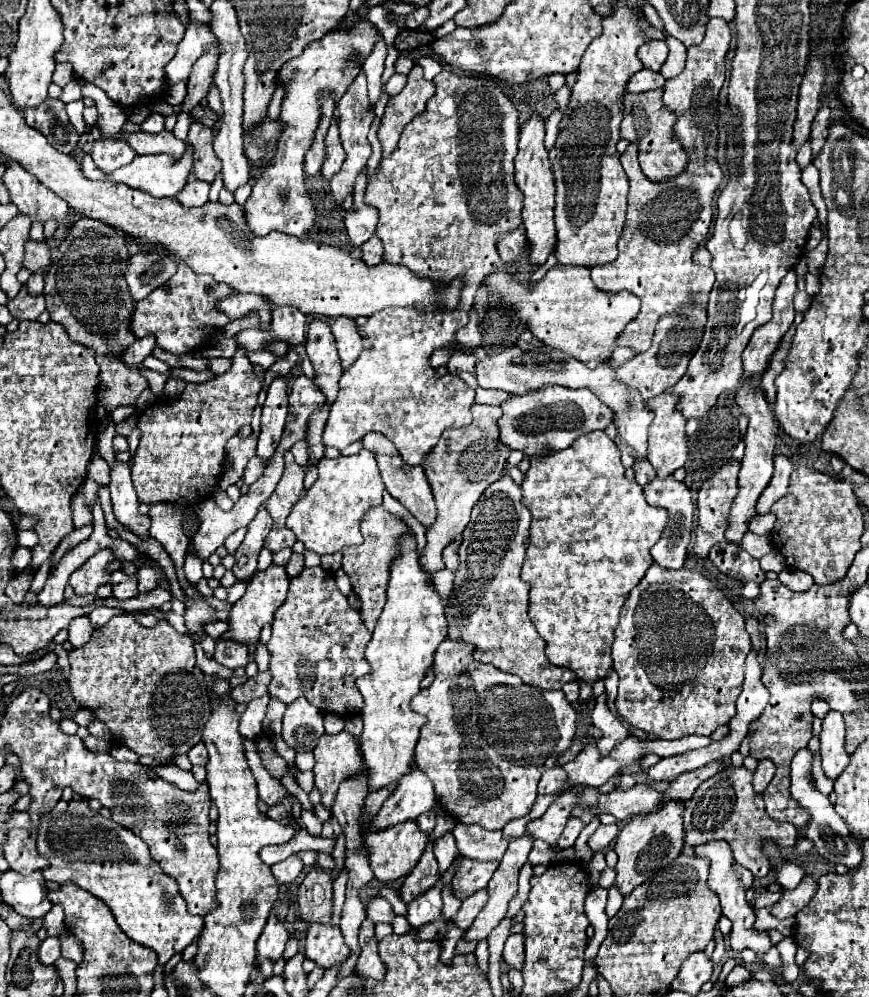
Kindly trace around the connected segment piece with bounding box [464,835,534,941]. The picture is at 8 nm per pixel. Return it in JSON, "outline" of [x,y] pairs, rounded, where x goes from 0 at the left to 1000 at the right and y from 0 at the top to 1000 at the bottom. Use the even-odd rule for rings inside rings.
{"outline":[[[601,838],[596,842],[589,842],[585,848],[585,854],[580,856],[573,872],[568,874],[568,880],[562,886],[562,904],[557,912],[545,922],[543,930],[534,936],[536,944],[555,944],[562,940],[562,936],[582,920],[585,906],[596,896],[596,874],[605,866],[608,856],[612,852],[612,840]]]}

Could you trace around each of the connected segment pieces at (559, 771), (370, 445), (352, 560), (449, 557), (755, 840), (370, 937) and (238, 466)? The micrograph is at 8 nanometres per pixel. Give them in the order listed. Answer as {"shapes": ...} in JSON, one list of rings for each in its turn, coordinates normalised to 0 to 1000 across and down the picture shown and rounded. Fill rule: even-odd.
{"shapes":[[[[635,769],[624,777],[624,781],[619,785],[619,795],[624,795],[624,797],[631,797],[631,795],[644,797],[644,795],[649,795],[654,791],[661,791],[661,789],[663,787],[654,785],[654,777],[647,769]]],[[[423,434],[419,440],[417,440],[417,446],[419,450],[428,452],[433,462],[435,462],[435,468],[437,468],[437,474],[440,474],[440,482],[446,490],[446,494],[458,501],[486,527],[497,527],[499,521],[502,521],[502,509],[499,509],[499,501],[497,501],[497,492],[495,492],[495,486],[493,486],[493,480],[488,476],[488,470],[481,466],[481,468],[474,468],[470,464],[463,462],[463,458],[458,456],[458,450],[437,434]]],[[[435,507],[426,513],[421,513],[421,517],[417,519],[417,525],[414,525],[414,533],[419,537],[419,545],[412,549],[396,549],[394,551],[394,557],[396,557],[394,571],[403,579],[407,595],[417,603],[417,609],[414,609],[417,623],[421,625],[423,633],[428,633],[440,611],[442,611],[442,605],[444,605],[444,585],[449,581],[449,561],[453,561],[456,543],[463,537],[467,537],[467,533],[472,533],[472,531],[460,519],[446,515],[440,507]]],[[[529,539],[518,547],[518,549],[513,549],[513,557],[511,557],[511,563],[513,563],[513,571],[518,571],[518,573],[525,573],[527,571],[527,547],[529,547]]],[[[858,769],[829,773],[803,789],[787,809],[787,834],[787,844],[796,850],[826,842],[835,844],[842,850],[845,862],[858,870],[868,882],[877,882],[886,874],[884,862],[877,858],[877,842],[886,842],[886,846],[895,846],[900,852],[911,850],[918,842],[918,834],[911,825],[895,825],[881,817],[877,797],[865,791],[865,775]]],[[[421,922],[414,932],[414,950],[417,956],[412,960],[412,966],[407,970],[407,978],[417,982],[428,982],[428,984],[440,984],[444,978],[444,968],[440,966],[435,958],[435,944],[430,940],[430,926]]],[[[296,406],[290,412],[290,429],[291,433],[288,438],[274,438],[269,436],[262,444],[260,444],[260,454],[262,454],[262,460],[267,462],[265,470],[258,472],[255,480],[253,480],[253,490],[262,490],[265,486],[269,486],[278,474],[281,474],[281,468],[283,464],[292,458],[292,452],[295,452],[295,440],[297,440],[300,427],[300,415],[301,409]]]]}

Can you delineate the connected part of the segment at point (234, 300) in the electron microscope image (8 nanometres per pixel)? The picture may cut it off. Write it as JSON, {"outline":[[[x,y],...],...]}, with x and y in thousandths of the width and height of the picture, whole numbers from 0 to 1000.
{"outline":[[[272,294],[267,298],[260,298],[251,304],[251,310],[260,316],[265,316],[265,322],[269,320],[278,320],[288,314],[295,314],[299,320],[299,330],[311,330],[311,302],[301,300],[299,296],[281,296],[281,294]]]}

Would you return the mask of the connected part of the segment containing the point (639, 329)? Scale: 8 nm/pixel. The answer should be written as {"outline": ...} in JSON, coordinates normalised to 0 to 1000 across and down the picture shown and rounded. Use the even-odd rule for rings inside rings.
{"outline":[[[817,19],[810,41],[792,49],[792,61],[787,71],[780,77],[769,79],[764,85],[764,105],[771,111],[778,111],[780,115],[776,133],[789,149],[792,172],[780,176],[778,180],[750,184],[741,178],[734,165],[732,143],[725,143],[723,149],[713,155],[716,168],[725,182],[723,214],[716,238],[711,242],[713,254],[707,264],[684,268],[681,282],[693,292],[711,294],[720,290],[736,298],[739,310],[734,318],[711,338],[711,346],[725,348],[732,354],[739,354],[748,348],[753,328],[762,316],[778,312],[789,300],[799,300],[801,306],[812,308],[815,294],[822,286],[819,268],[796,264],[796,254],[815,236],[819,224],[819,200],[833,178],[824,161],[826,109],[822,107],[824,97],[835,79],[833,61],[840,43],[840,25],[833,19]]]}

